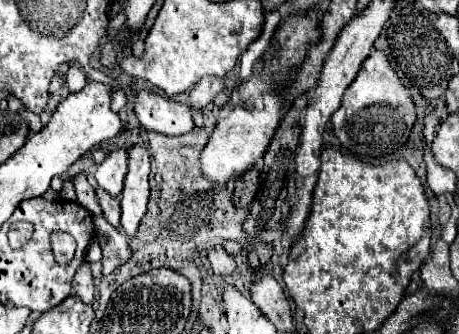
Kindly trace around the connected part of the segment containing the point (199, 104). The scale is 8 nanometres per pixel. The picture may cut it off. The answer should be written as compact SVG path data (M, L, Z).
M204 76L188 96L190 108L200 110L200 108L208 106L208 102L212 102L214 96L218 92L222 92L222 88L224 88L224 80L214 80L214 76Z

